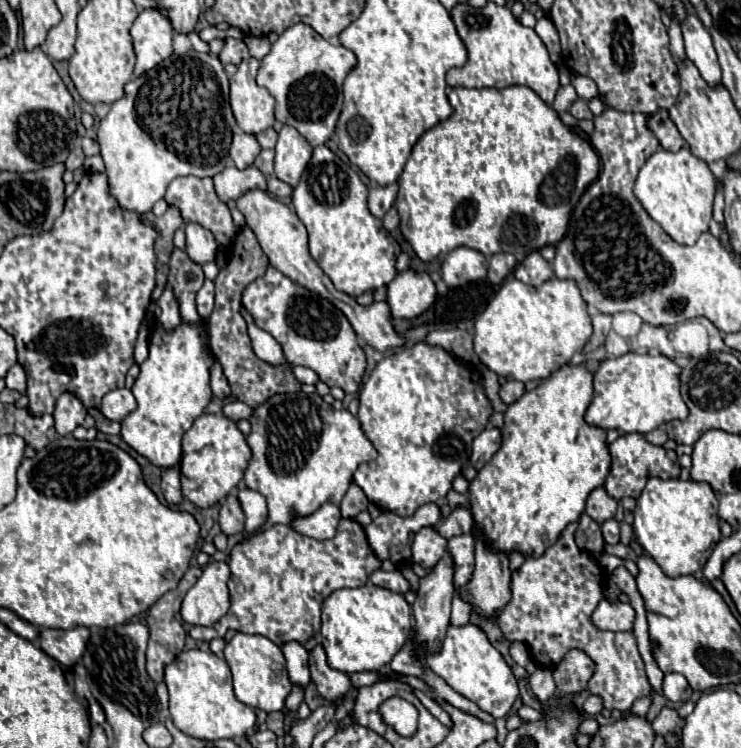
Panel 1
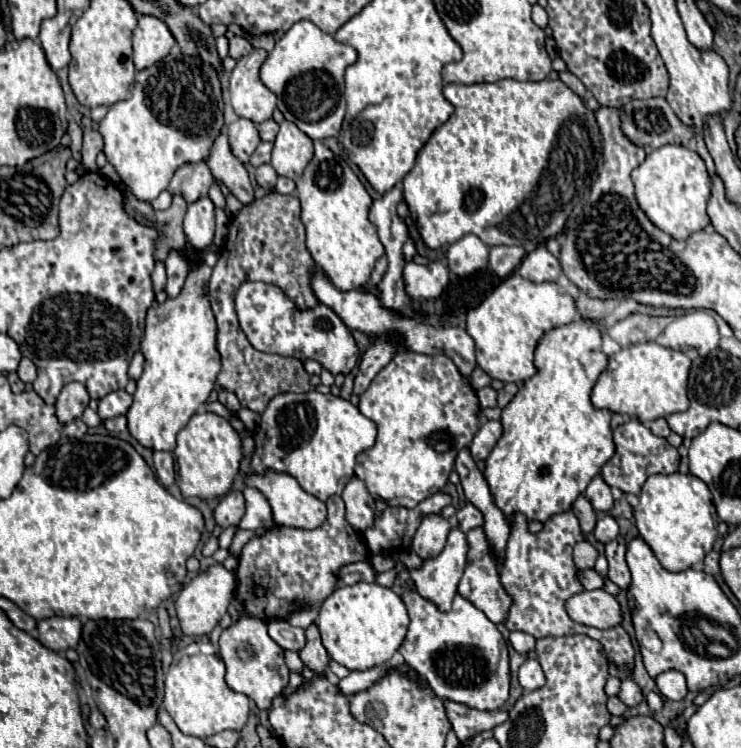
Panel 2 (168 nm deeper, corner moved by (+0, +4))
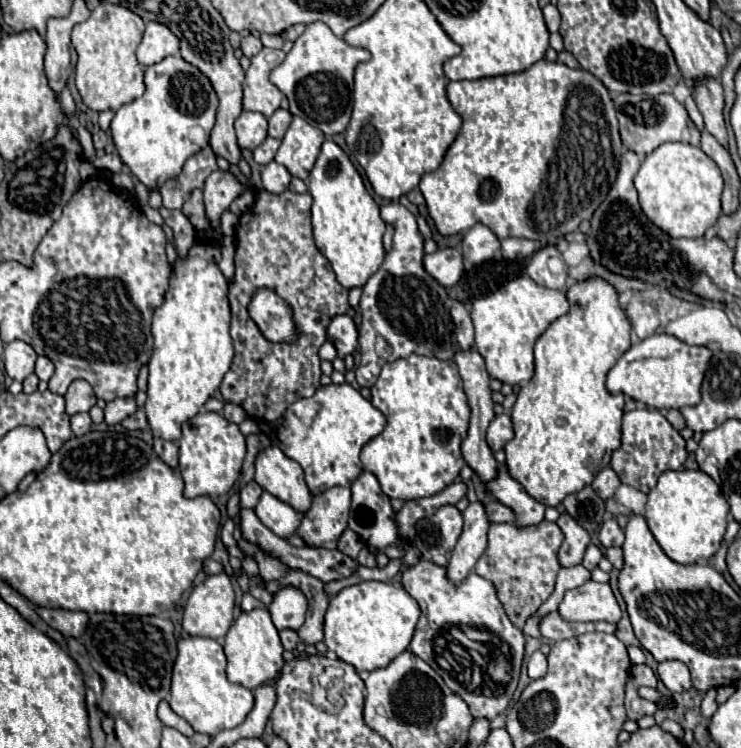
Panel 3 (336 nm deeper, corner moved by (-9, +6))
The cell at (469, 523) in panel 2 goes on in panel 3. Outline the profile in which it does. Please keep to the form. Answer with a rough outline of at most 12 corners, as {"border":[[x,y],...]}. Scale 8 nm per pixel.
{"border":[[487,499],[493,523],[513,523],[515,513],[495,499]]}

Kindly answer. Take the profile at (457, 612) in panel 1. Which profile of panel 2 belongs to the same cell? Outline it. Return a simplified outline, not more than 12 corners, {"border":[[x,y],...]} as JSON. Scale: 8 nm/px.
{"border":[[480,527],[468,535],[458,585],[494,623],[506,619],[510,597]]}

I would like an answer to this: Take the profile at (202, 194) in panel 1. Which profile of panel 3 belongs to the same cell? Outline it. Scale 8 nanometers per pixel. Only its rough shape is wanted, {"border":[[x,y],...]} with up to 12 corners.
{"border":[[207,145],[165,181],[163,207],[181,209],[193,189],[201,189],[217,169]]}

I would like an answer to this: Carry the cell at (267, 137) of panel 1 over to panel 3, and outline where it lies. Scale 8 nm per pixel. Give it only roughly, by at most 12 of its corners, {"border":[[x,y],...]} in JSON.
{"border":[[277,109],[269,117],[269,135],[283,139],[293,115]]}

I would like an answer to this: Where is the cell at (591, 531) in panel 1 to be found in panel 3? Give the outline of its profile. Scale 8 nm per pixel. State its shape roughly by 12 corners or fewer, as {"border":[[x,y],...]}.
{"border":[[587,485],[565,497],[579,523],[603,523],[605,501]]}

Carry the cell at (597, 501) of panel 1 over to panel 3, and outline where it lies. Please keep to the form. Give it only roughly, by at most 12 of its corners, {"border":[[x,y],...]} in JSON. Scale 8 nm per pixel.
{"border":[[611,467],[601,469],[591,487],[611,499],[621,481]]}

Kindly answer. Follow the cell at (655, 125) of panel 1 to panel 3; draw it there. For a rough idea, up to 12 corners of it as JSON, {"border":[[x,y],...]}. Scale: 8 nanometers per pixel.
{"border":[[613,95],[623,147],[699,145],[673,95]]}

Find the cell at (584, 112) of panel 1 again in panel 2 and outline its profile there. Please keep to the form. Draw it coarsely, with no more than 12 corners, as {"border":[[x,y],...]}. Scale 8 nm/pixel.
{"border":[[562,71],[560,79],[580,97],[586,97],[586,87],[570,71]]}

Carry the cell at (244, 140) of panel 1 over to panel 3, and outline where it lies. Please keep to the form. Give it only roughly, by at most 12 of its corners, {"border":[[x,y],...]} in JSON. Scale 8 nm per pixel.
{"border":[[243,111],[235,119],[239,147],[253,151],[267,137],[267,119]]}

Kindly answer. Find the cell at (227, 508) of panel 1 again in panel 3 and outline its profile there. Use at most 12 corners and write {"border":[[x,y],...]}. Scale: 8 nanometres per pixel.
{"border":[[249,481],[241,489],[241,507],[253,509],[263,489]]}

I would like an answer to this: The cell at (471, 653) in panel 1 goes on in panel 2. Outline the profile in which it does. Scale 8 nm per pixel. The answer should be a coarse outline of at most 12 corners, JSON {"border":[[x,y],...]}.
{"border":[[404,585],[404,661],[438,697],[498,711],[508,647],[460,595],[448,613]]}

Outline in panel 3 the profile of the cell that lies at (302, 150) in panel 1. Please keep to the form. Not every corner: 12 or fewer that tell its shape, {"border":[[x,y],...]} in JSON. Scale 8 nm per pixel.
{"border":[[293,117],[275,161],[307,183],[325,135]]}

